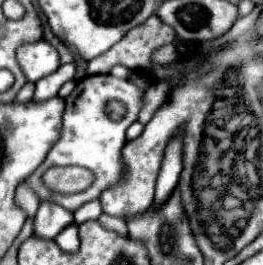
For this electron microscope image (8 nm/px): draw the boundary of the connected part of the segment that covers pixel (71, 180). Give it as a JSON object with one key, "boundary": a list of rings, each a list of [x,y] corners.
{"boundary":[[[50,168],[50,172],[46,172],[46,184],[50,184],[50,190],[58,190],[58,192],[80,192],[84,188],[88,188],[92,184],[94,176],[90,172],[86,172],[86,168]]]}

